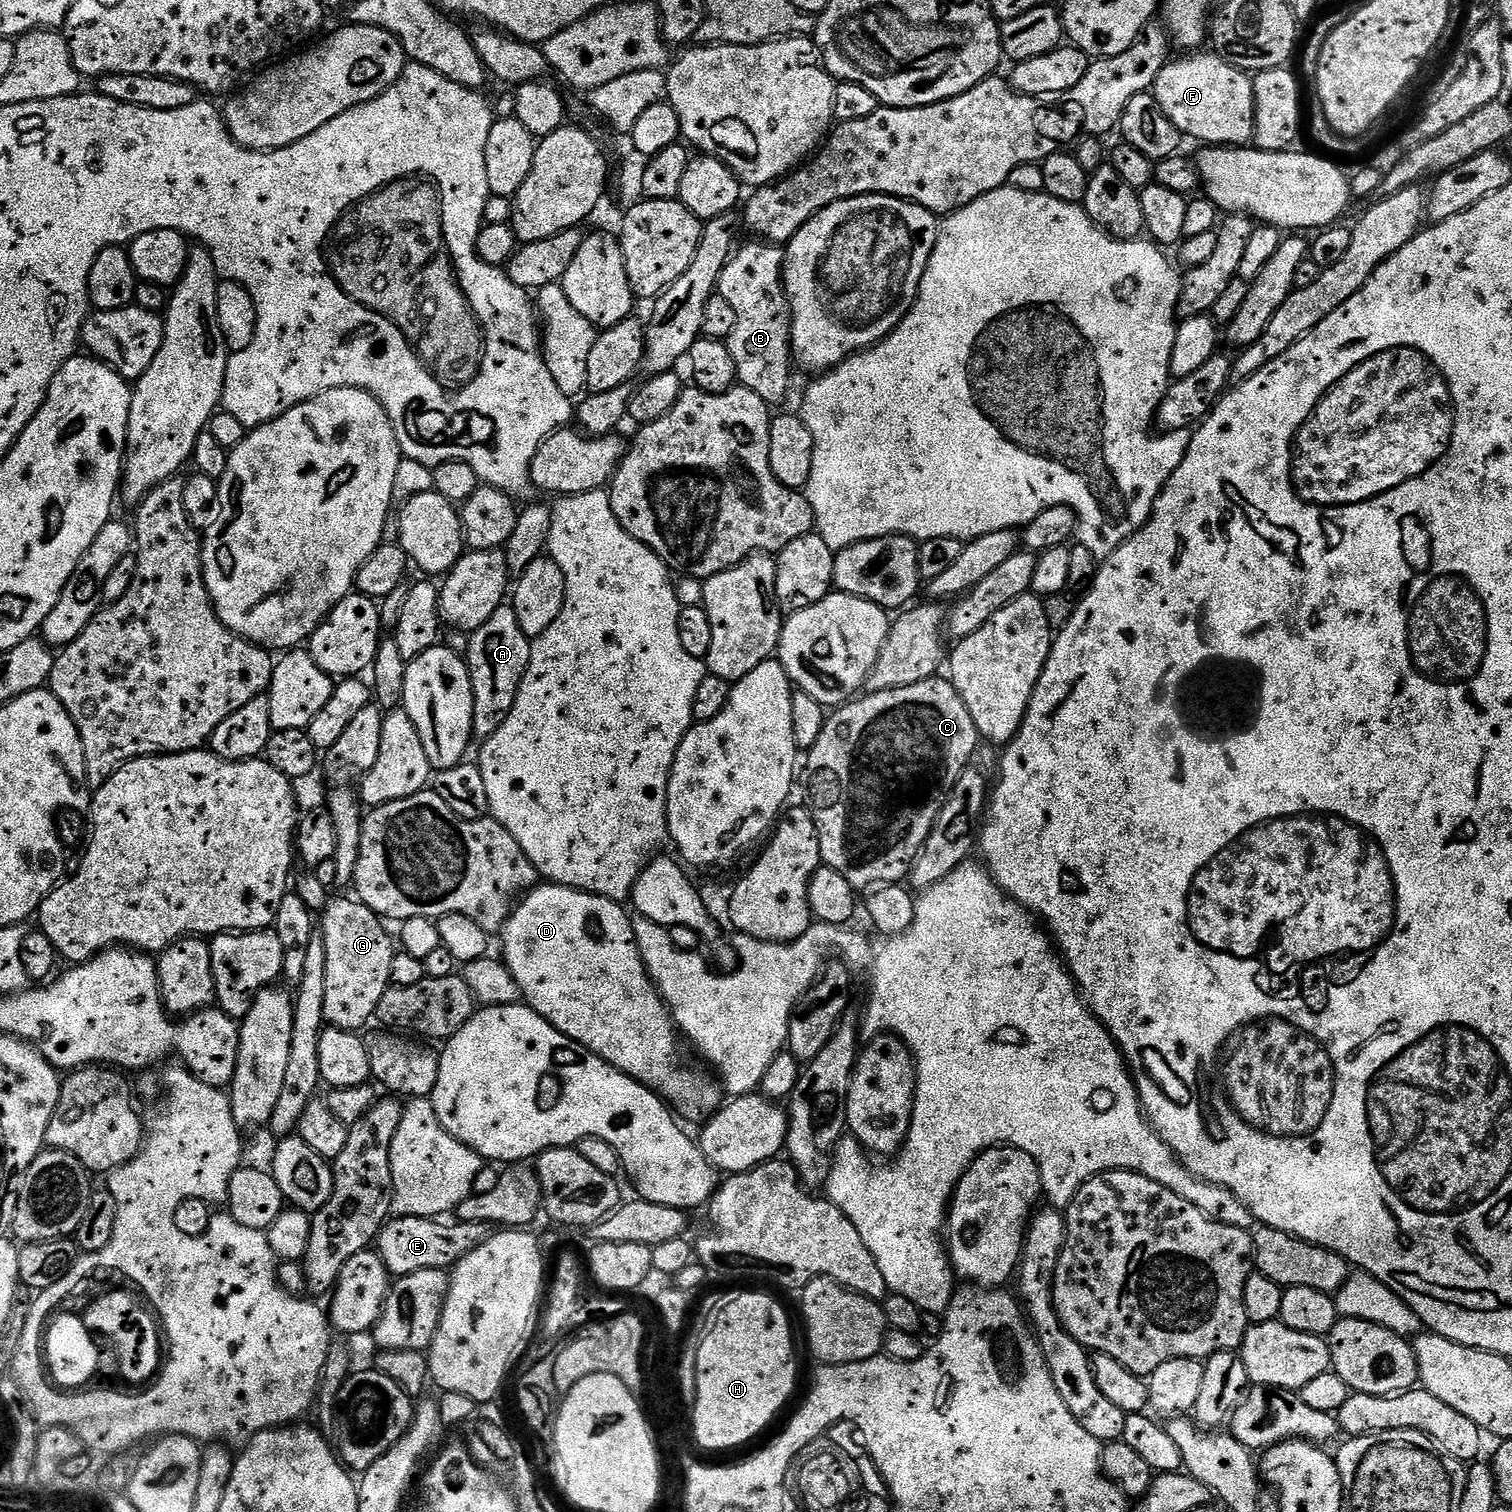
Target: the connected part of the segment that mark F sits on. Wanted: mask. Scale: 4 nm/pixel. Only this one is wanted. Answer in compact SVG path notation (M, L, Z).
M1204 51L1165 64L1154 85L1158 106L1162 106L1162 114L1166 114L1187 139L1189 136L1192 140L1201 140L1199 143L1204 146L1247 145L1255 130L1253 77L1223 60L1215 51Z

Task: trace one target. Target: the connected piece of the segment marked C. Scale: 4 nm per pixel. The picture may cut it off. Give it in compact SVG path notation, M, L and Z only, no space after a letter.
M933 678L914 682L914 686L902 686L898 690L882 690L881 692L868 692L859 698L853 698L847 704L837 707L836 712L825 719L822 734L818 734L818 742L807 749L808 769L803 769L804 788L808 791L806 807L811 812L814 822L818 826L818 846L820 847L821 861L827 867L838 870L846 882L850 882L857 890L868 890L873 886L901 883L911 873L912 864L916 855L922 850L926 838L932 833L934 822L938 818L941 808L948 800L948 795L954 790L958 778L964 769L973 763L972 755L976 752L976 744L981 743L980 731L974 726L974 718L970 718L970 710L966 710L966 702L954 690L951 679Z

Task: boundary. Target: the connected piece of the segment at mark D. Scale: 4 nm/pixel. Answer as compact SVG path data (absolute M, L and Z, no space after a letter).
M537 883L517 903L504 923L504 965L510 974L514 974L523 1003L550 1022L563 1036L569 1036L574 1043L581 1044L607 1064L613 1064L622 1074L645 1084L650 1091L667 1101L685 1121L707 1121L721 1107L721 1085L711 1075L703 1076L680 1065L681 1037L660 998L659 990L648 977L638 950L632 916L624 907L619 900L602 898L570 886Z

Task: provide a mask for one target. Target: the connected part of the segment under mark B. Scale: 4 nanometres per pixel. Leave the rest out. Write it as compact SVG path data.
M756 242L749 248L737 247L722 270L718 295L734 309L734 334L726 341L734 358L736 379L754 390L770 406L788 392L792 384L792 311L784 292L784 248L771 242Z

